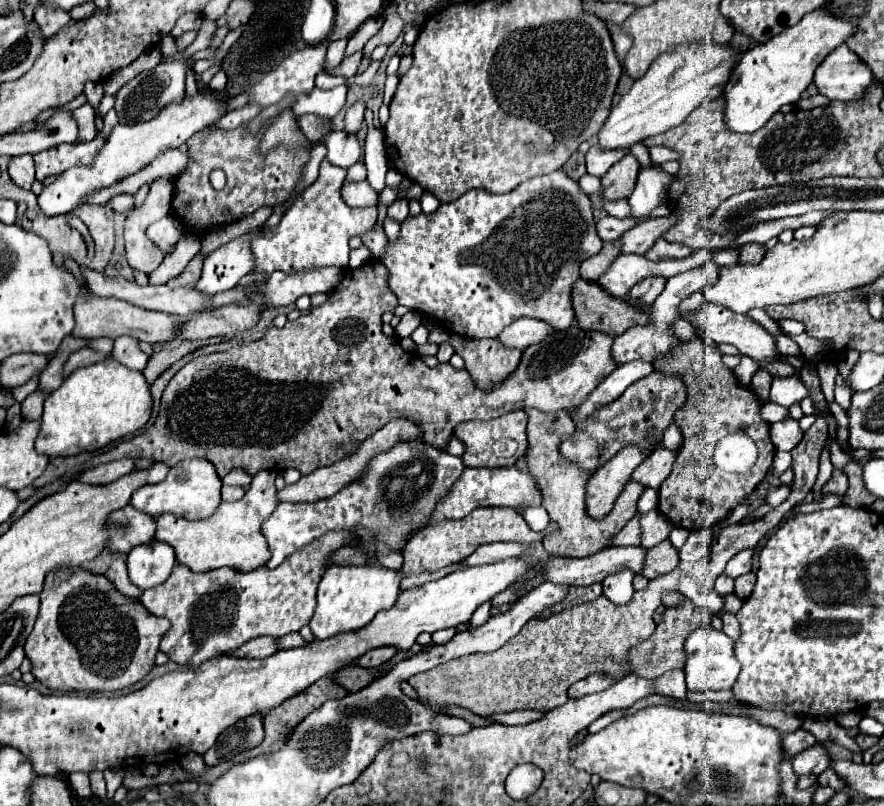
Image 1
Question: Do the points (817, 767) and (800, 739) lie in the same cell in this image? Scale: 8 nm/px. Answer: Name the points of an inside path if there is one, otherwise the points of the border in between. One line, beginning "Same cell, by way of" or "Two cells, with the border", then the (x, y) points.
Two cells, with the border (792, 760), (793, 756), (800, 754), (801, 752), (803, 752), (803, 750), (806, 750), (807, 748), (810, 748), (811, 746), (814, 746), (817, 743)

